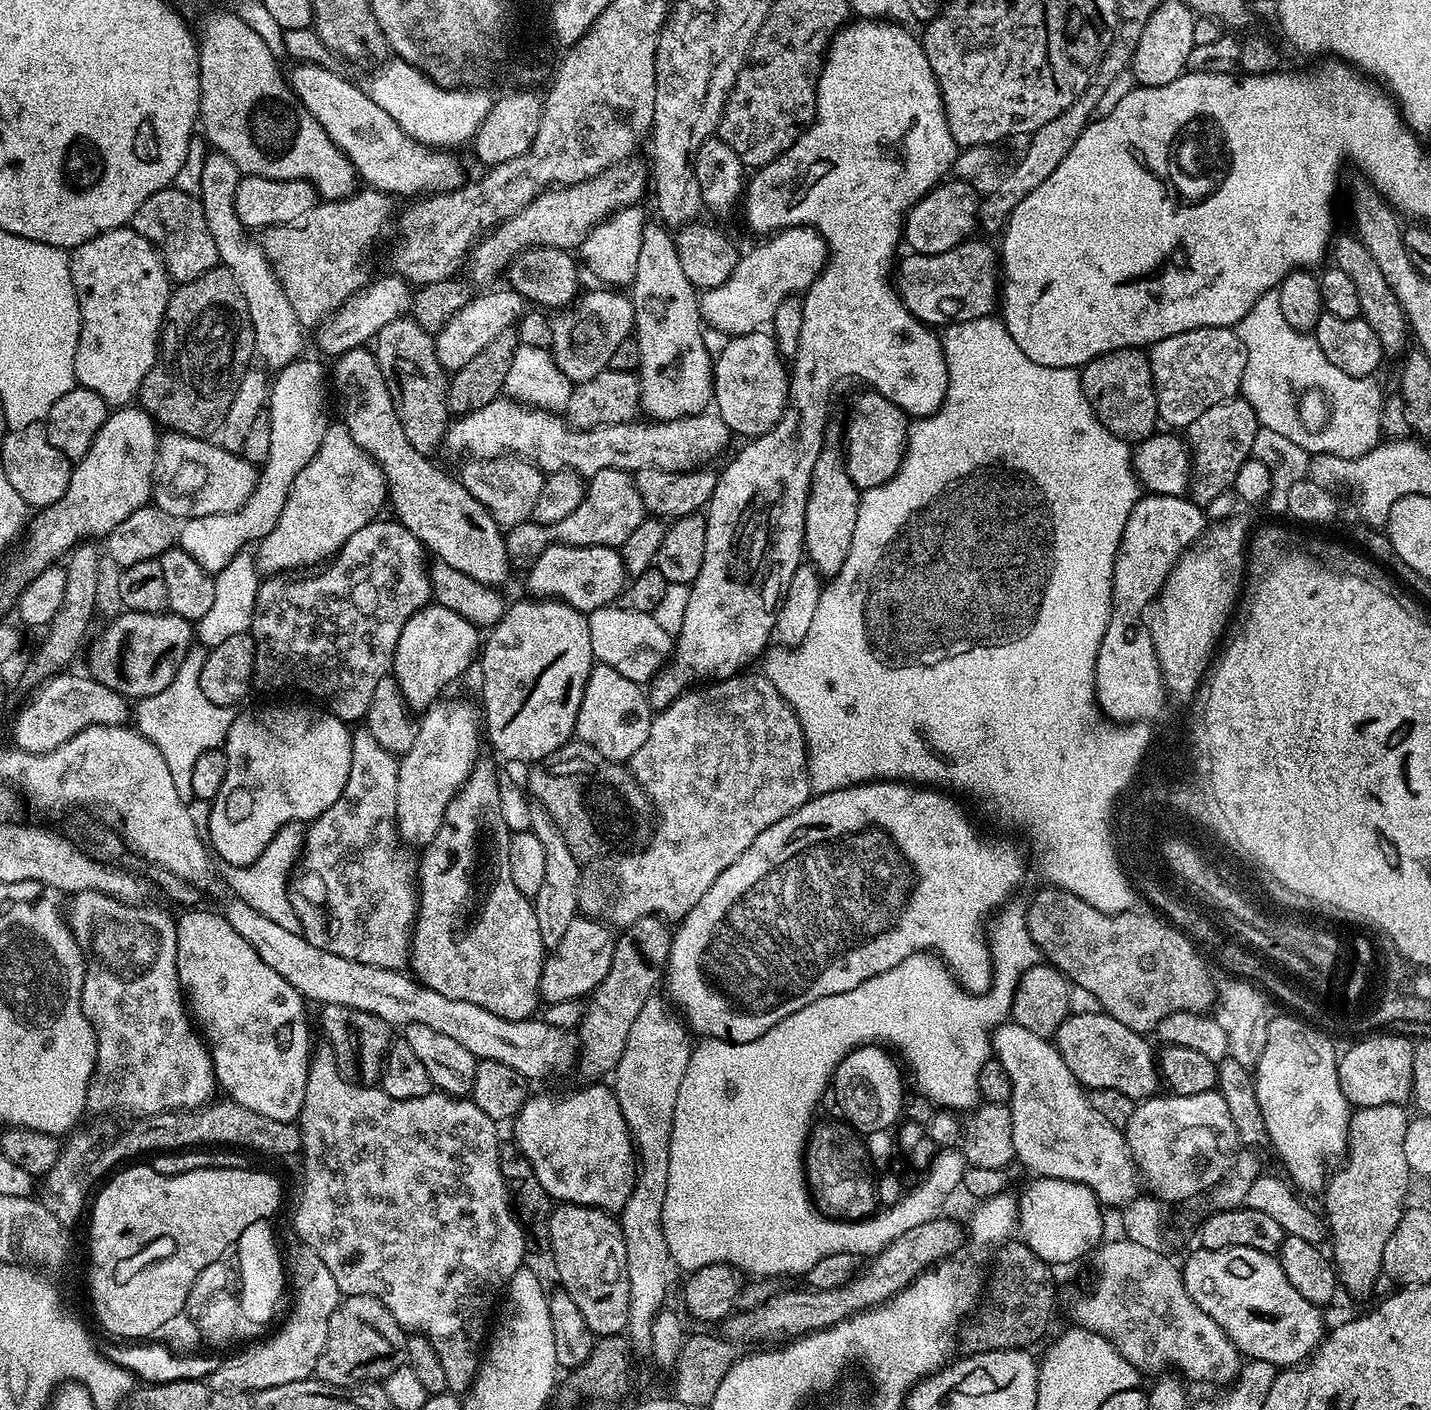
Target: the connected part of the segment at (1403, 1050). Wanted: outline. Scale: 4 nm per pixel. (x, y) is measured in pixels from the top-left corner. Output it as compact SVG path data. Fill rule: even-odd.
M1368 1034L1349 1046L1339 1057L1336 1069L1342 1094L1353 1109L1383 1104L1404 1104L1412 1095L1413 1041L1407 1035Z

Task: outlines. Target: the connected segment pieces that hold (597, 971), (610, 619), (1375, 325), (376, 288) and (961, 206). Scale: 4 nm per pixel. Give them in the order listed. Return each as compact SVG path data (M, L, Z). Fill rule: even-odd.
M577 915L574 922L570 922L566 934L562 934L562 942L558 942L556 949L549 951L544 957L544 969L540 975L540 994L548 1004L579 1000L593 993L611 968L614 958L617 937L609 925L599 920L589 920L587 916Z
M619 606L599 608L587 613L592 655L597 661L630 678L635 684L647 685L652 677L669 663L674 651L674 640L662 630L651 612L635 612Z
M1355 234L1337 235L1330 248L1330 256L1336 259L1333 260L1335 267L1342 269L1354 281L1354 287L1358 290L1360 319L1367 322L1370 330L1374 330L1374 334L1378 334L1378 342L1382 342L1385 357L1403 357L1409 347L1409 345L1407 346L1408 340L1410 344L1408 320L1404 316L1402 306L1396 301L1394 290L1390 290L1390 285L1386 283L1382 269L1374 263L1370 250L1366 250L1366 246L1362 246L1362 242Z
M395 274L387 275L381 280L373 279L367 286L353 294L342 307L331 312L321 324L316 325L314 329L316 344L329 358L338 357L343 352L355 348L365 347L376 337L378 330L386 326L386 322L401 319L411 309L414 292L408 281Z
M948 178L927 192L904 218L903 243L909 244L908 248L913 253L934 255L968 240L977 231L977 216L981 202L981 197L978 194L976 196L972 187L967 180Z

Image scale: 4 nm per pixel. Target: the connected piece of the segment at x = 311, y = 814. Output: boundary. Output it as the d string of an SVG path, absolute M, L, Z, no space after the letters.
M272 704L269 708L256 708L234 716L222 745L226 754L226 778L222 790L210 802L206 829L207 841L215 855L232 864L233 869L246 868L255 862L283 824L314 821L338 802L346 778L350 778L352 732L345 721L316 708L304 704Z

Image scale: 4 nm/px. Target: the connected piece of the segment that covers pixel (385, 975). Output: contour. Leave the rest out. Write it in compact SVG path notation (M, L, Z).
M231 898L222 907L222 914L258 950L258 958L270 966L270 970L278 970L294 990L298 990L305 1001L317 1000L317 1005L337 1004L338 1006L350 1006L354 1010L362 1010L374 1014L378 1018L385 1020L389 1026L407 1026L409 1024L421 1024L430 1026L432 1030L438 1030L438 1034L446 1034L446 1038L454 1038L458 1046L466 1046L470 1054L476 1057L477 1061L493 1060L494 1062L506 1062L513 1070L518 1070L518 1074L525 1076L528 1081L536 1082L543 1076L550 1076L556 1070L568 1068L575 1063L578 1054L577 1039L567 1031L548 1025L543 1019L533 1018L530 1020L510 1020L506 1016L490 1014L482 1006L474 1006L474 1002L465 1000L455 1000L446 998L438 994L438 990L427 988L419 980L413 978L407 971L395 972L392 968L384 968L380 964L363 964L354 962L350 958L342 958L338 954L330 954L325 948L318 944L311 944L301 933L290 933L289 930L282 930L278 922L270 922L270 918L262 918L252 909L246 901L239 898Z

